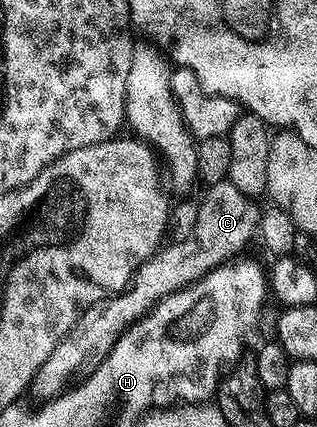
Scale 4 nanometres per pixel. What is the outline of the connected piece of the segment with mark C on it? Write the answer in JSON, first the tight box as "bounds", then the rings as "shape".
{"bounds":[31,179,259,402],"shape":[[[228,179],[208,186],[204,191],[205,198],[200,198],[199,219],[195,222],[195,231],[191,231],[191,239],[174,241],[158,249],[138,267],[124,291],[83,310],[69,334],[59,342],[55,351],[51,351],[51,355],[47,355],[43,367],[39,367],[33,376],[31,386],[31,393],[38,397],[38,402],[60,397],[74,384],[75,379],[97,369],[125,330],[130,329],[164,297],[178,293],[192,281],[226,264],[237,255],[232,253],[239,252],[249,240],[254,240],[259,216],[259,205],[254,198],[243,195]]]}

